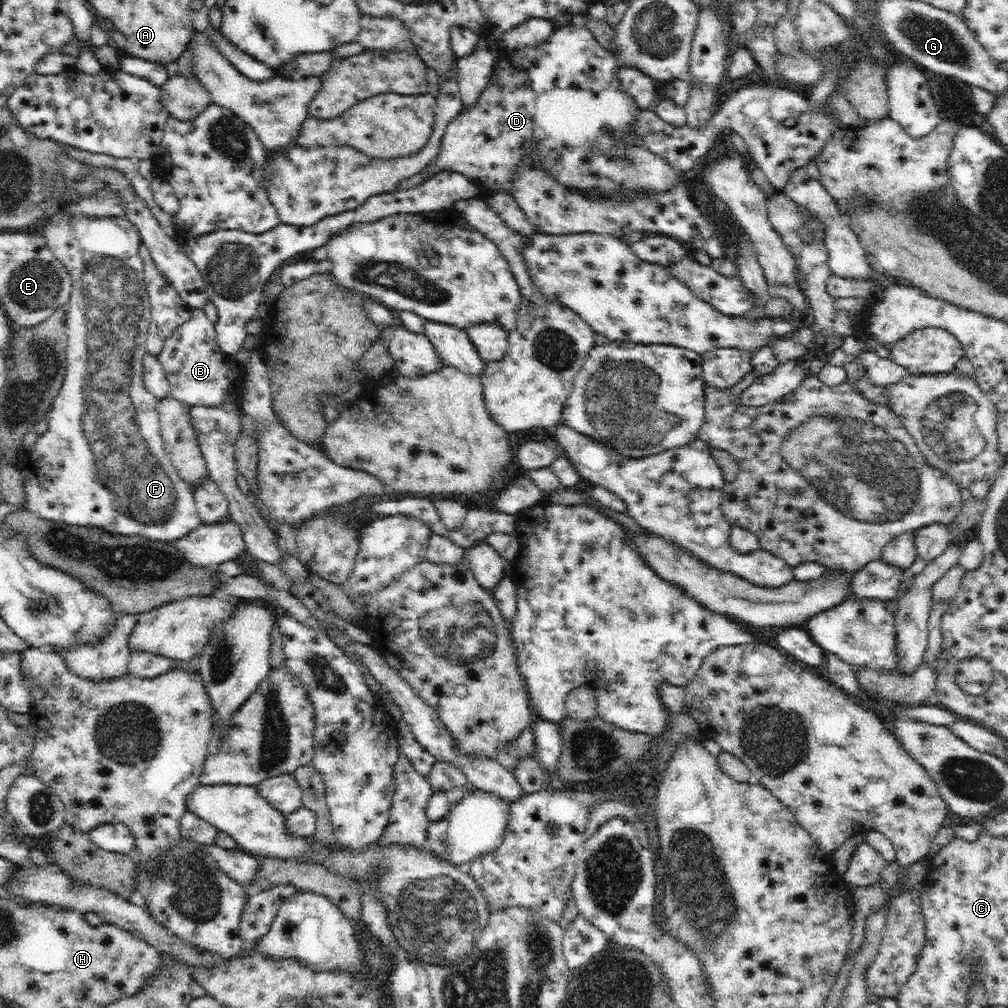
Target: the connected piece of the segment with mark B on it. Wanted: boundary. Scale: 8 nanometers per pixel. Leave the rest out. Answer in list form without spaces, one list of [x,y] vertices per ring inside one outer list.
[[[202,308],[190,309],[190,319],[180,326],[178,329],[165,341],[162,353],[158,354],[159,361],[166,372],[166,379],[169,383],[169,396],[176,400],[185,402],[189,406],[226,406],[230,396],[237,397],[240,390],[240,374],[233,374],[230,364],[232,360],[228,358],[228,353],[222,352],[217,344],[215,334],[215,324],[210,322]]]

